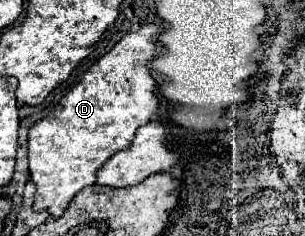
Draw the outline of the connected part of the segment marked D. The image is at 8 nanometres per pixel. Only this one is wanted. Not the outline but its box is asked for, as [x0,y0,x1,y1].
[28,23,158,217]

